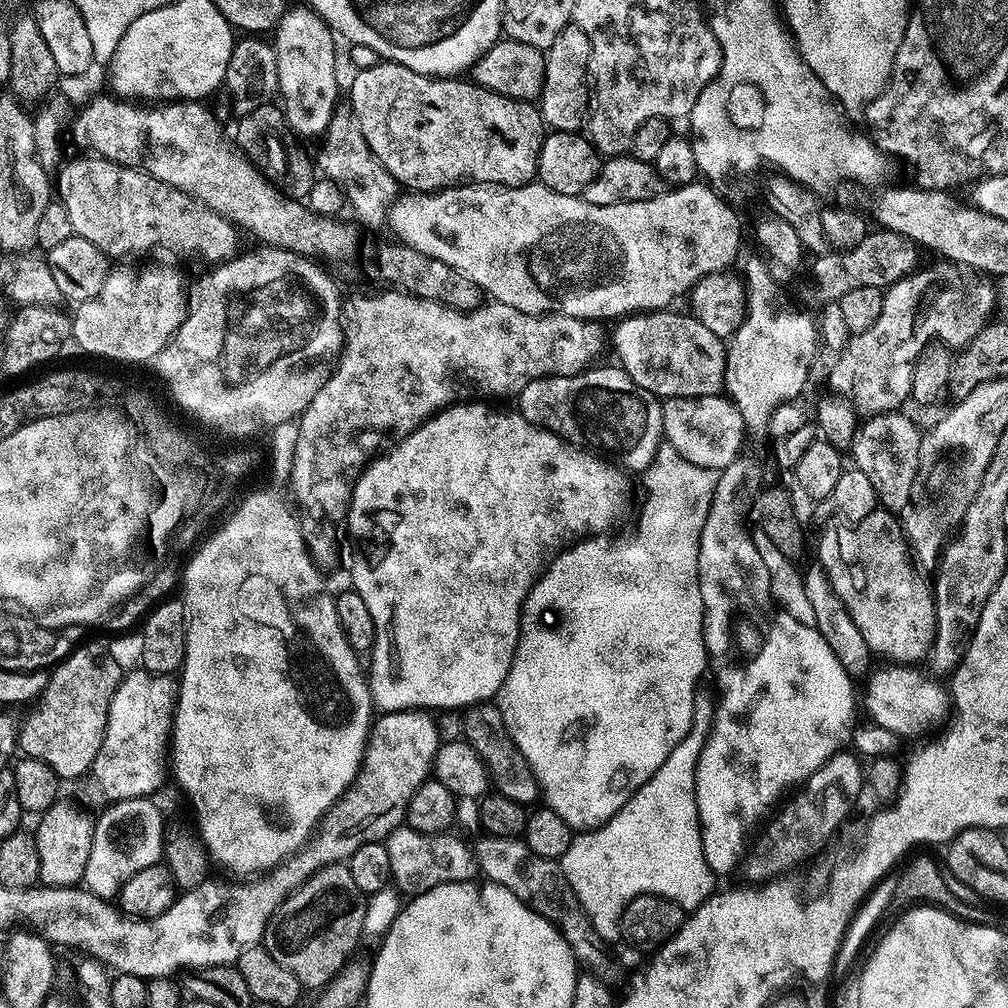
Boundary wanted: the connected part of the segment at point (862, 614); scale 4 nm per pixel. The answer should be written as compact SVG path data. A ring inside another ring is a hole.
M887 510L871 512L866 518L855 522L828 524L820 532L820 556L818 562L830 578L838 598L850 610L854 626L862 630L869 649L876 652L896 652L895 659L900 662L920 662L931 653L936 637L936 597L933 589L912 569L908 561L910 545L904 534L903 523Z

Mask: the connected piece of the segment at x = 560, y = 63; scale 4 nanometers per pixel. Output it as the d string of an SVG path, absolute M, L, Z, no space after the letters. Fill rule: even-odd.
M577 24L566 25L554 38L544 57L544 89L540 91L538 107L545 125L554 132L580 132L590 111L590 38Z

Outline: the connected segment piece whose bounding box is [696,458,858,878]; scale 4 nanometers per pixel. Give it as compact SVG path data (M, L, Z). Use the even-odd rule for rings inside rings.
M745 458L737 459L735 463L719 473L716 481L716 493L712 499L706 522L702 526L700 554L698 556L700 589L702 590L702 602L704 603L704 645L708 651L710 672L716 675L714 688L718 693L718 699L716 701L716 717L712 723L712 733L708 735L708 741L704 744L704 749L696 767L696 801L698 802L698 818L700 819L702 854L706 858L706 866L720 878L723 878L727 872L734 871L739 864L741 867L742 861L750 848L750 837L761 827L765 817L781 803L780 795L788 791L788 793L791 793L793 789L811 778L835 752L841 751L849 743L854 729L852 715L855 714L856 708L858 712L857 697L856 700L852 697L853 677L848 675L848 671L844 669L842 662L838 662L838 658L834 658L834 650L830 650L830 645L826 643L826 638L822 638L822 634L816 627L811 628L803 625L798 622L797 618L792 618L790 614L784 612L771 594L770 574L767 572L765 563L762 562L758 547L755 545L753 529L750 527L752 497L761 483L759 480L759 470Z

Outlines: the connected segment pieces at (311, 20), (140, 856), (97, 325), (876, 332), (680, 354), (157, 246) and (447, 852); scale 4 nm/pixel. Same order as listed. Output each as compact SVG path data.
M307 6L301 8L289 7L280 20L280 25L274 30L274 47L278 58L278 93L282 101L284 116L288 120L288 126L297 137L320 136L328 131L333 116L338 111L336 99L340 96L340 80L336 77L336 43L337 37L326 21L318 13Z
M152 798L142 800L118 800L107 805L108 808L100 817L95 817L92 825L92 841L90 842L90 858L86 858L86 870L84 871L83 887L93 892L98 898L111 901L119 897L122 886L138 874L138 870L146 870L150 866L160 864L164 854L164 834L166 823L160 813L157 801Z
M160 266L157 272L144 272L139 276L136 272L128 272L123 276L122 273L113 271L108 277L108 281L104 283L104 288L96 295L93 300L82 300L75 305L76 316L71 317L72 321L72 340L84 352L89 352L92 356L101 356L104 360L117 360L120 364L144 364L155 361L156 355L167 346L168 341L178 330L178 326L183 322L185 314L188 312L188 298L186 295L186 284L180 281L180 276L176 272L171 272L171 267Z
M936 263L933 268L921 267L886 289L878 322L870 330L855 333L842 360L832 368L835 389L851 398L861 413L895 412L904 406L900 404L907 405L912 395L914 366L929 345L939 341L949 349L963 350L989 319L988 304L998 300L997 289L988 288L980 296L975 271L955 263Z
M657 310L643 314L633 314L615 321L616 329L610 332L610 348L616 351L619 367L642 390L650 390L650 394L661 398L692 397L721 395L724 387L724 371L726 370L726 344L721 336L713 334L707 326L702 326L698 318L676 310Z
M80 154L77 160L66 160L59 165L60 177L57 180L55 177L54 180L59 203L64 204L66 214L70 214L73 233L86 238L86 242L94 242L94 246L98 246L98 250L102 250L110 258L144 256L147 252L153 252L160 262L201 260L208 264L206 266L215 266L237 255L236 247L240 244L241 233L236 225L202 201L195 200L190 193L154 178L141 168L122 166L112 160L101 160L92 154Z
M407 826L395 828L389 834L386 843L390 854L391 883L397 884L405 892L405 897L411 898L426 890L434 890L434 886L477 879L475 851L452 835L422 834Z

